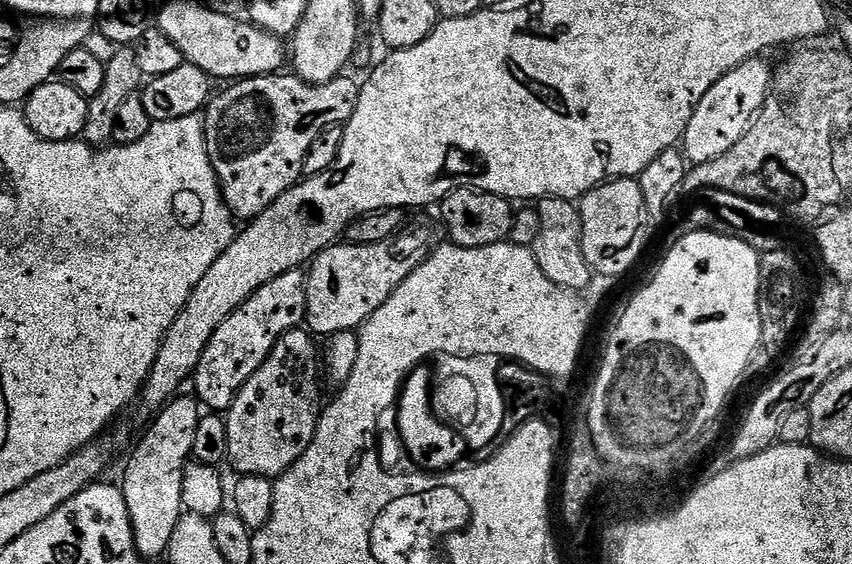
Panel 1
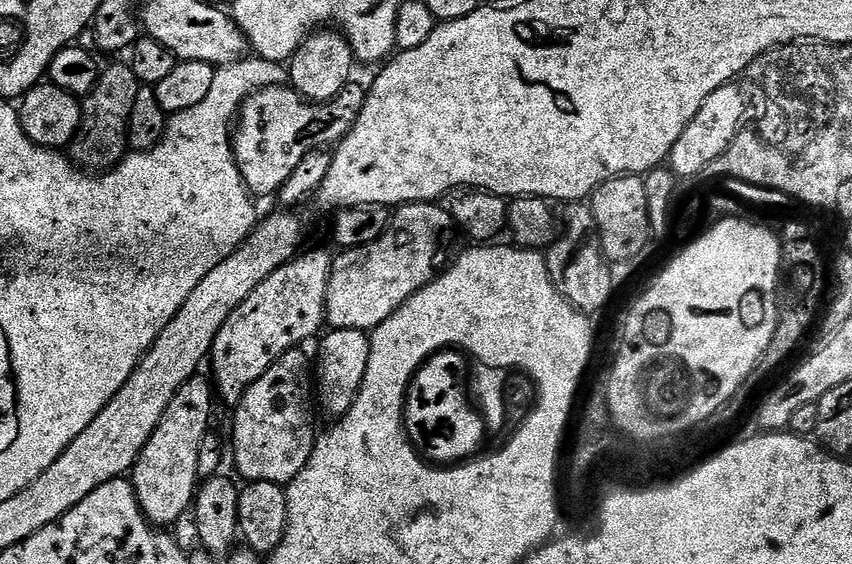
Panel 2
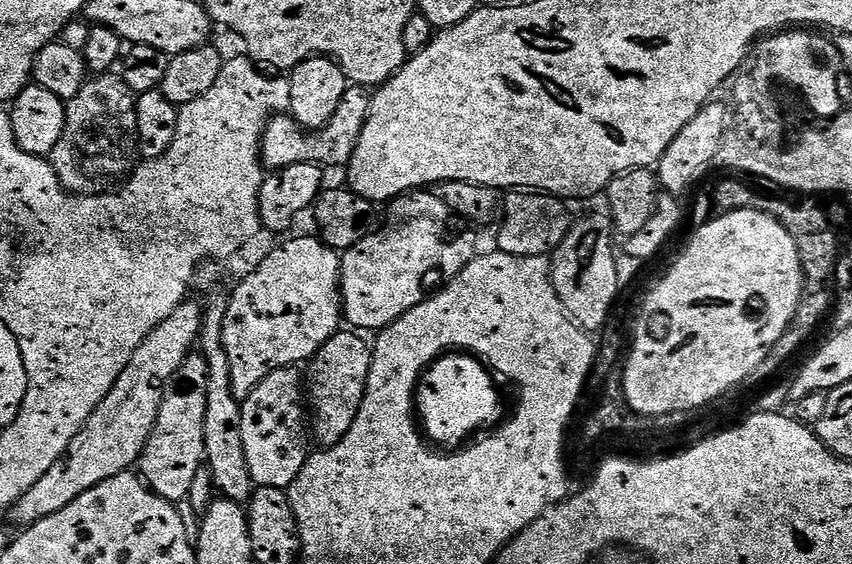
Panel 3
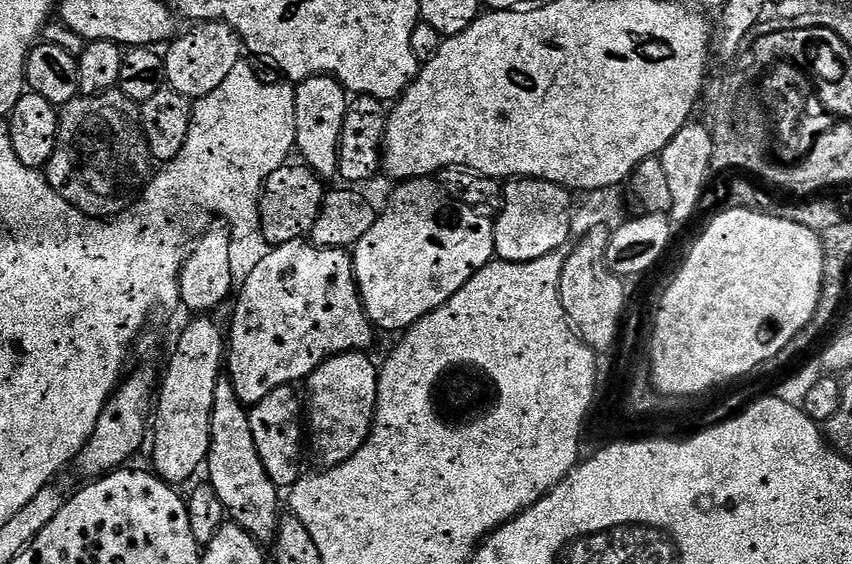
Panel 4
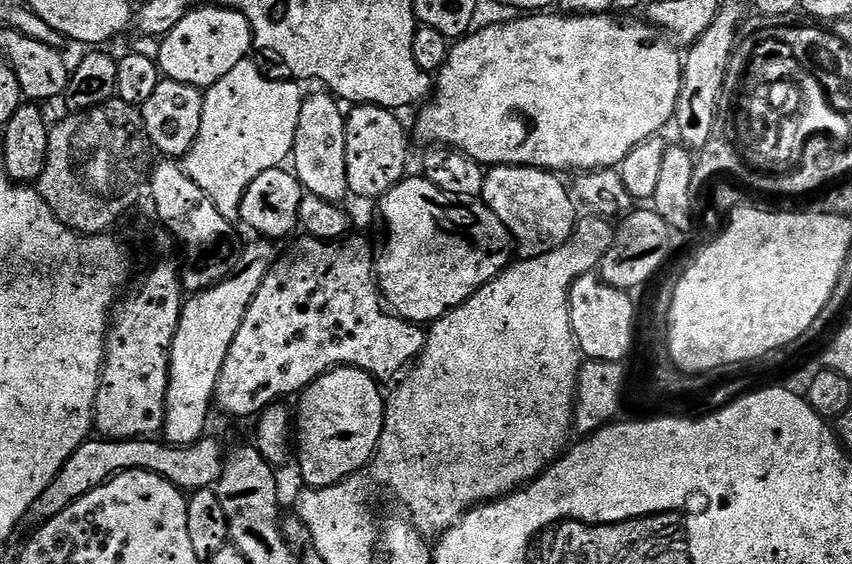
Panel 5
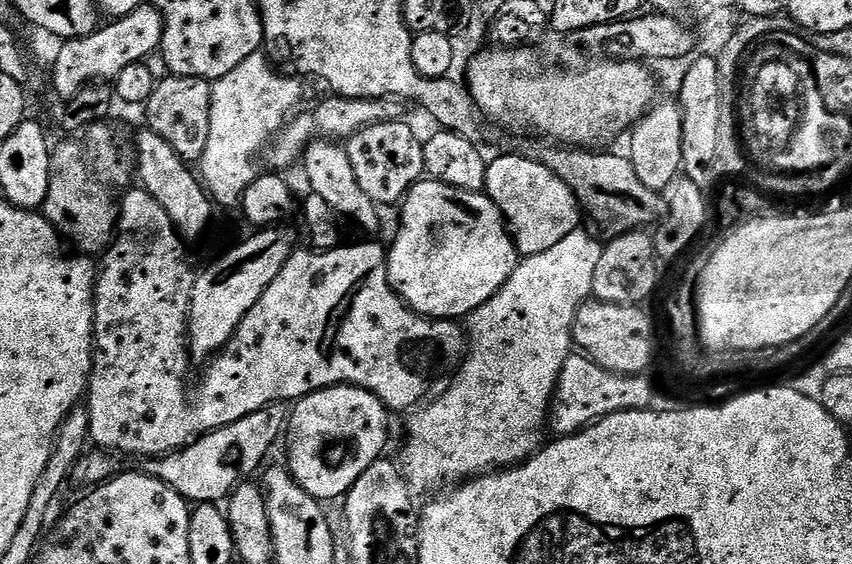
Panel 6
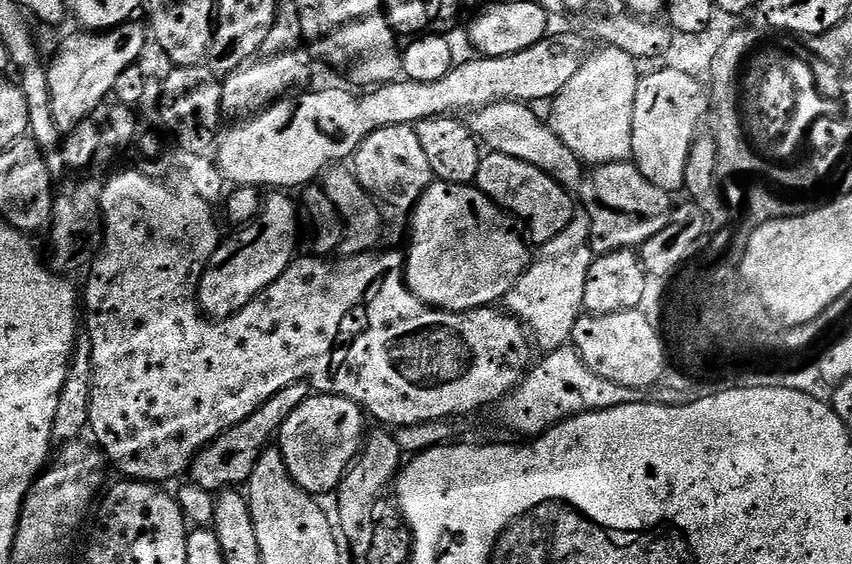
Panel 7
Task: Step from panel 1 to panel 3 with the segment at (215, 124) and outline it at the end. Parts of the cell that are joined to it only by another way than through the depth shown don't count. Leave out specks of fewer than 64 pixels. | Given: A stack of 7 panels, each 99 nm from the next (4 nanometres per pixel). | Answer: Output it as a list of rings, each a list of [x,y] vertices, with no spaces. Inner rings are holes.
[[[349,86],[334,118],[324,128],[305,130],[291,115],[273,116],[264,130],[264,140],[260,144],[260,158],[268,170],[281,170],[300,163],[327,166],[329,169],[347,166],[352,161],[358,140],[368,121],[368,111],[372,97],[364,86]]]

